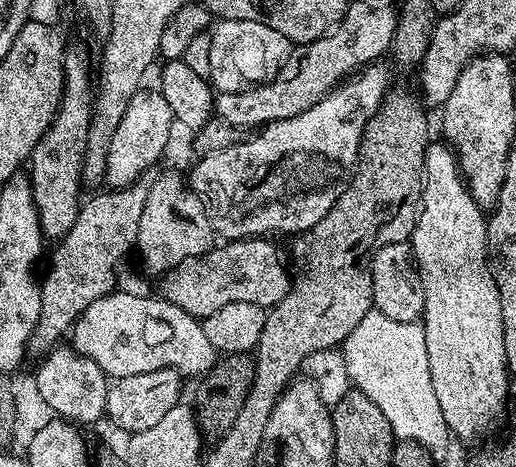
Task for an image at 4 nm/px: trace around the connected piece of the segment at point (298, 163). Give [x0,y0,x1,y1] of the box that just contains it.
[187,63,391,242]

